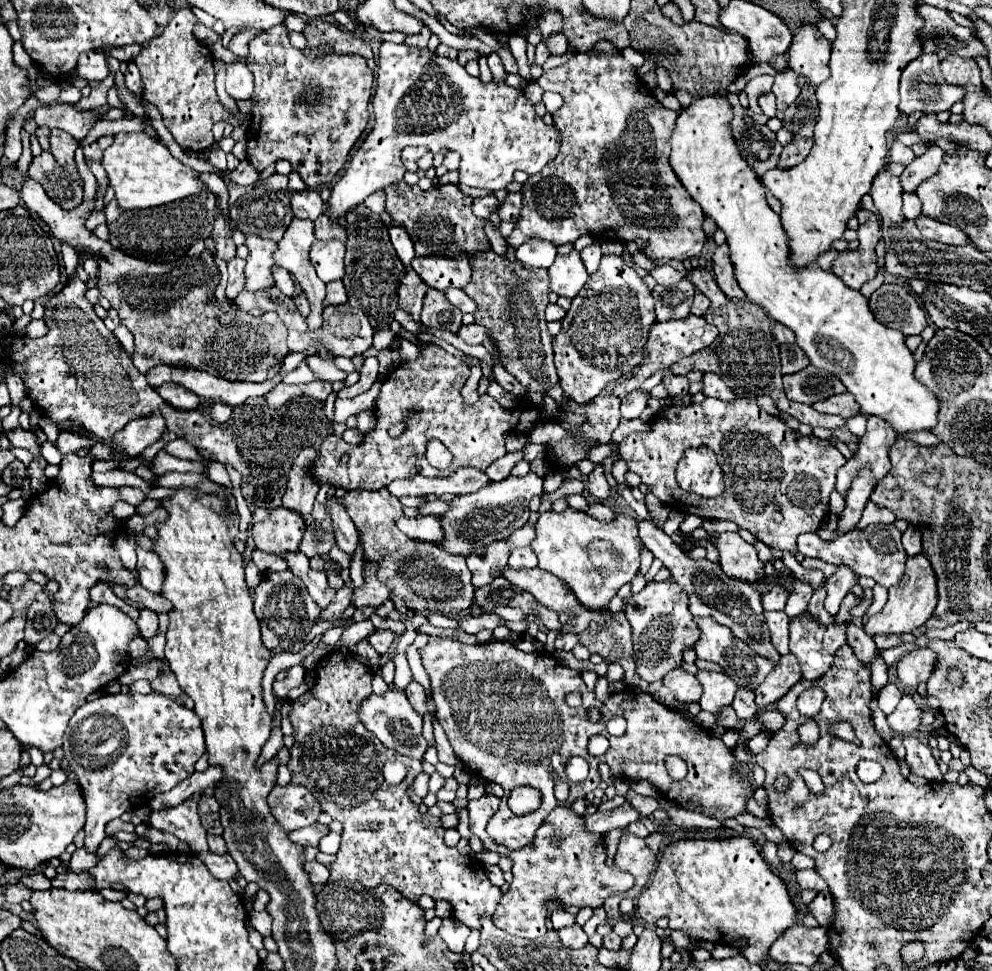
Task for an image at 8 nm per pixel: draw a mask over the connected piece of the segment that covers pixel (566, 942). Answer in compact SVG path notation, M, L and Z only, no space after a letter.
M579 924L563 926L559 930L559 938L561 938L563 946L567 946L567 948L583 948L587 944L587 934L583 932L583 928Z

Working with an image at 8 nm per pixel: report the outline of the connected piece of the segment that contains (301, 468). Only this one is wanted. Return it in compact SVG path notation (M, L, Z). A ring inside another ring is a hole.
M303 448L299 452L289 472L287 490L283 494L283 508L293 508L293 512L301 512L301 516L305 516L305 524L313 520L313 504L319 492L317 484L309 478L309 472L307 472L315 456L317 456L315 448Z

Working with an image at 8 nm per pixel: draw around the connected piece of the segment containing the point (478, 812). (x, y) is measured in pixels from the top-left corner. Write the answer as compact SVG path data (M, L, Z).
M485 794L481 796L479 800L471 800L467 804L469 808L469 826L471 826L471 832L475 836L481 838L485 850L493 850L493 852L499 852L501 856L509 856L509 850L505 846L499 846L499 844L493 844L493 838L487 834L487 822L489 818L497 812L499 808L499 798L493 796L493 794Z

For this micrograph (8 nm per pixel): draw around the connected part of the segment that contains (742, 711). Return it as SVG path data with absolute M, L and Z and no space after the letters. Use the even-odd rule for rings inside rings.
M739 688L737 694L735 694L735 700L733 700L733 710L737 714L737 718L741 720L751 720L755 714L757 714L757 704L755 704L755 694L747 688Z

